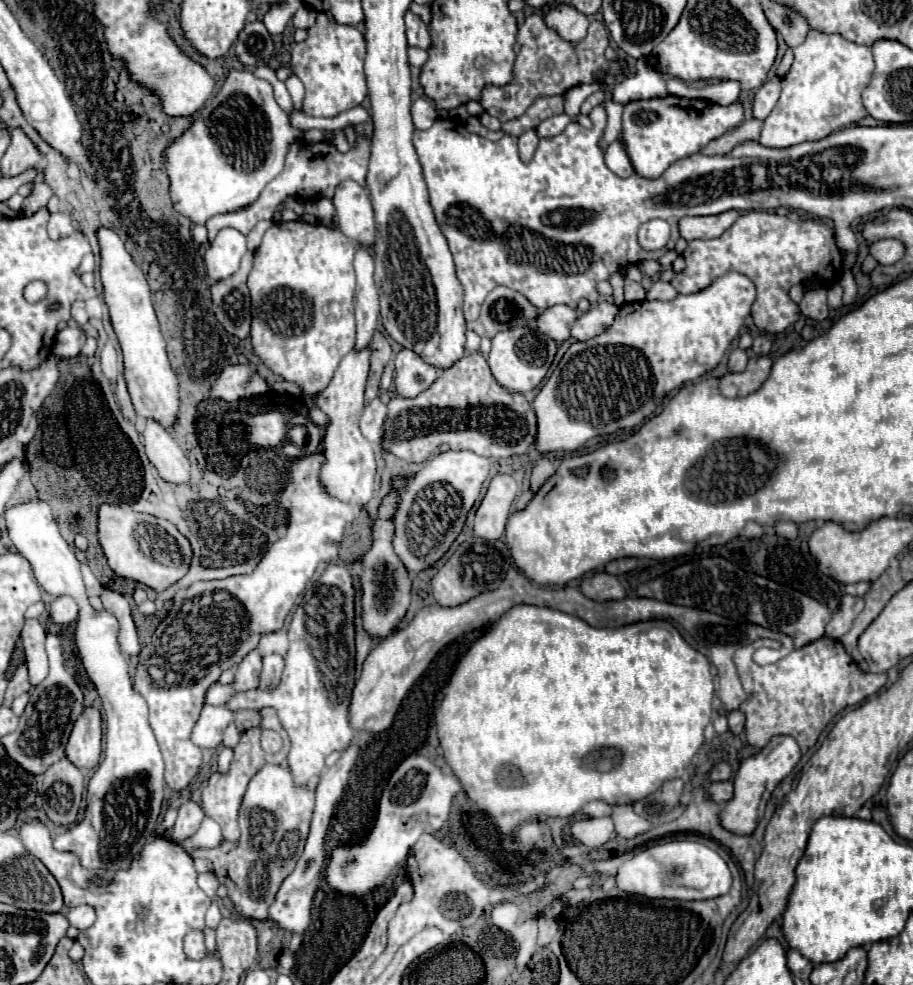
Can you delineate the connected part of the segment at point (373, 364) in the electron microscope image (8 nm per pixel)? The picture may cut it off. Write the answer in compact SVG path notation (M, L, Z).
M378 331L370 343L370 375L368 375L368 385L366 385L366 403L370 403L374 397L378 397L378 385L380 385L380 377L382 371L386 367L386 363L392 359L392 349L390 343L386 341L386 337Z

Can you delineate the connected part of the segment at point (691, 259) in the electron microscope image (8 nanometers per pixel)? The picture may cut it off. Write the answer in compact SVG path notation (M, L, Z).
M746 211L736 223L718 239L690 241L686 247L686 267L672 279L678 293L698 293L706 289L716 277L730 271L746 275L756 285L756 301L752 305L752 319L760 331L782 333L788 325L796 323L796 303L788 297L788 289L812 275L822 275L830 283L842 271L842 255L836 247L832 228L820 219L790 221L772 211Z

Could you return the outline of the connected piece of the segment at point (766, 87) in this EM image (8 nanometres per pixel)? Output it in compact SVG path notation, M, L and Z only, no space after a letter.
M774 75L756 91L754 117L756 119L766 119L770 115L770 111L774 109L778 97L780 97L780 77Z

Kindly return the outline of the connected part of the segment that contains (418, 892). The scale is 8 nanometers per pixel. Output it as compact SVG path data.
M422 835L408 855L408 875L414 887L414 897L402 903L388 925L388 947L382 953L382 967L394 957L400 945L420 933L424 927L438 927L446 935L454 935L460 929L472 927L484 909L490 905L490 887L484 885L468 861L452 847L444 845L432 835Z

